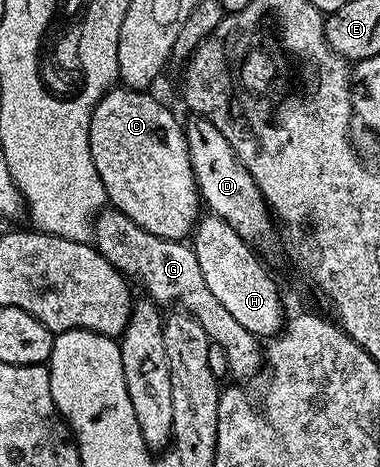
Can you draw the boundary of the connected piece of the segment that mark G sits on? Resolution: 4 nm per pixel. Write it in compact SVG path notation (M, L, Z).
M114 206L104 207L103 211L95 218L95 230L93 233L94 247L98 248L99 253L128 278L143 280L143 288L148 297L160 306L166 304L178 305L184 312L190 312L191 316L201 322L205 334L211 343L217 346L225 346L225 354L229 357L229 373L234 376L255 376L265 364L265 348L261 343L260 337L254 336L245 326L241 326L233 319L233 314L221 306L221 301L209 290L209 285L205 283L205 278L201 275L201 265L197 262L197 254L190 243L178 240L162 240L157 234L149 234L137 222L133 222L123 212L117 211Z

